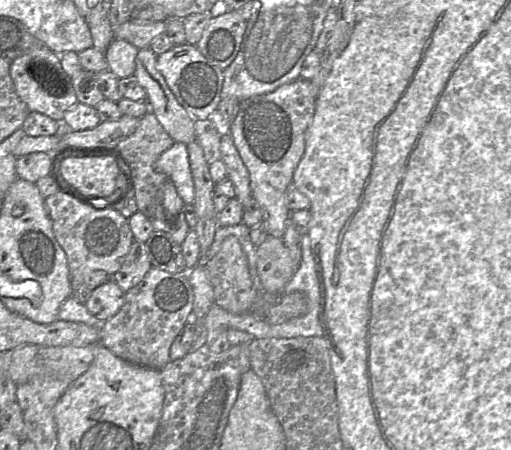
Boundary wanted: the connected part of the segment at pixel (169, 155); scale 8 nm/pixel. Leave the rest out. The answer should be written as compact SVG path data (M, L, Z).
M174 142L171 148L160 155L155 166L173 182L185 204L194 203L194 181L186 144Z

